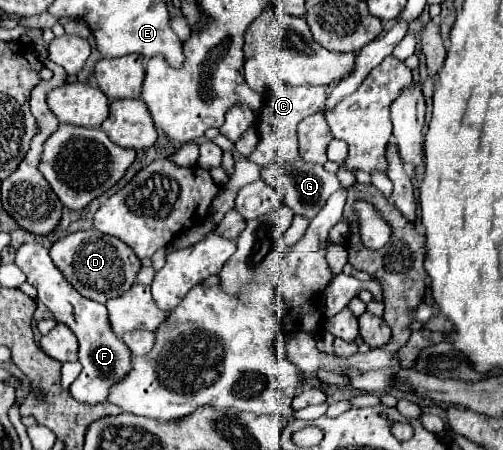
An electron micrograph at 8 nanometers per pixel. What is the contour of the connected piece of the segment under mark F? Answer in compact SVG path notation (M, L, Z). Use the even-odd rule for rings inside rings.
M40 242L32 244L22 244L16 250L16 266L26 274L28 282L38 290L38 300L48 306L56 322L66 324L78 338L80 350L78 350L78 360L82 364L82 372L70 386L70 394L78 402L86 404L100 404L106 402L110 388L132 370L132 354L128 354L128 348L124 342L120 342L120 336L116 336L110 328L108 322L108 310L104 304L98 304L94 300L88 300L80 296L64 278L64 274L54 266L48 248L42 246Z

